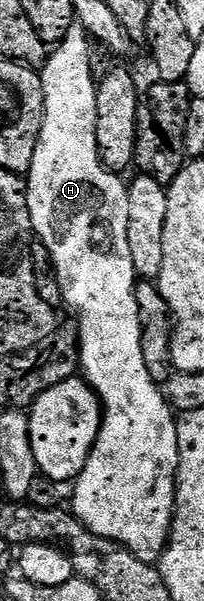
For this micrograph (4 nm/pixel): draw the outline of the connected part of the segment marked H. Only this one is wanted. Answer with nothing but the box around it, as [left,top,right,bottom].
[26,26,180,564]

